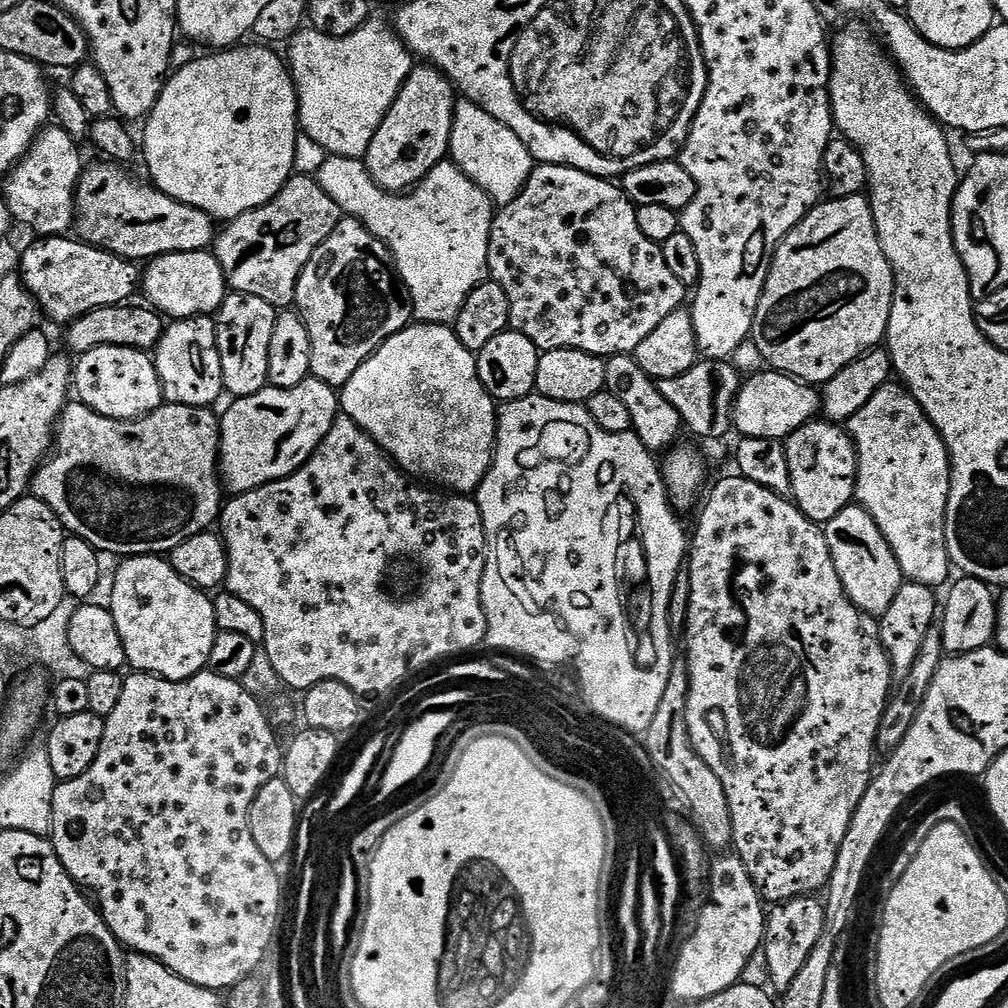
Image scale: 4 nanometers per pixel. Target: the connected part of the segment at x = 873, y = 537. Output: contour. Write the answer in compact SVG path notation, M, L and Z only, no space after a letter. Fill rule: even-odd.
M853 502L834 514L834 518L823 525L822 531L834 570L838 570L838 578L842 578L842 586L850 602L866 614L877 618L883 616L886 610L890 610L890 602L894 602L894 594L898 594L905 579L898 566L898 558L894 558L894 550L890 550L890 542L886 542L882 530L878 530L878 522Z

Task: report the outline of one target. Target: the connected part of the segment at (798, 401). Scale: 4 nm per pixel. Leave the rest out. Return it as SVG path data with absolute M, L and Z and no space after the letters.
M765 370L747 377L741 383L736 401L732 407L732 427L741 437L766 438L787 441L794 430L803 424L811 424L817 419L821 393L813 385L788 376L785 372Z

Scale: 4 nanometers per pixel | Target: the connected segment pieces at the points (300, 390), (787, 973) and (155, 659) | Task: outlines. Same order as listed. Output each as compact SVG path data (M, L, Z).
M315 378L304 380L298 386L293 388L274 388L266 386L258 394L250 394L249 396L242 396L231 401L232 405L229 406L225 412L220 416L220 478L225 489L229 488L229 493L239 494L242 492L249 492L255 488L262 487L263 484L269 484L275 480L286 478L290 474L297 472L302 465L314 454L314 450L322 442L322 438L326 438L326 434L330 430L330 426L336 421L338 415L338 392L337 389L331 388L326 382Z
M812 896L786 900L782 904L775 905L767 913L762 951L766 958L768 984L776 987L777 993L784 993L790 986L790 982L794 982L794 977L802 971L806 958L810 958L810 950L814 950L814 942L818 942L818 937L822 934L823 925L823 903Z
M163 555L158 556L130 556L119 561L116 568L116 577L112 580L112 601L110 607L114 614L114 623L118 625L118 634L122 637L122 646L126 646L126 658L128 664L135 671L148 672L152 676L161 676L163 680L189 680L199 672L205 671L210 658L210 649L214 646L214 638L218 631L216 619L214 618L213 597L207 591L196 588L186 578L182 578L174 569L171 563Z

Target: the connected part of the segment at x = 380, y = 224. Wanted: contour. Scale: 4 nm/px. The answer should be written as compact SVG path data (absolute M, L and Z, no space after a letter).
M329 155L323 159L314 179L345 217L356 220L390 249L400 279L408 288L413 317L422 324L448 326L455 322L466 298L489 275L492 199L448 158L407 194L379 188L363 159Z

